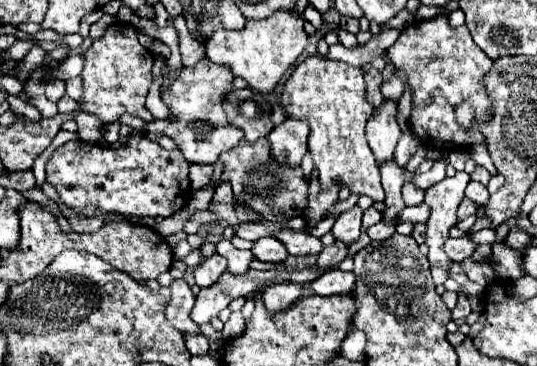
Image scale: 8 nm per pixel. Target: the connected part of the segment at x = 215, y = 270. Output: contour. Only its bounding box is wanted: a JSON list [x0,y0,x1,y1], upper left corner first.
[194,255,228,287]

